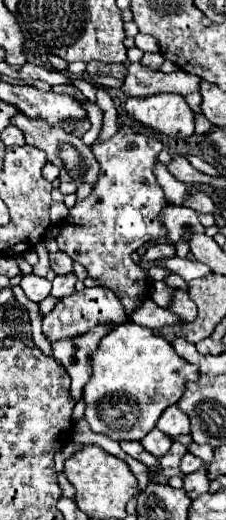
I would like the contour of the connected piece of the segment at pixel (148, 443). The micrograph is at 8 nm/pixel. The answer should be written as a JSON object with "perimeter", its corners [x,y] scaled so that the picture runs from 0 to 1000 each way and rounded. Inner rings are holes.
{"perimeter":[[[673,825],[619,852],[628,852],[637,863],[646,863],[655,871],[673,871],[690,883],[726,879],[726,871],[743,871],[743,863],[761,860],[761,844],[752,844],[743,837],[708,833],[699,825]]]}

